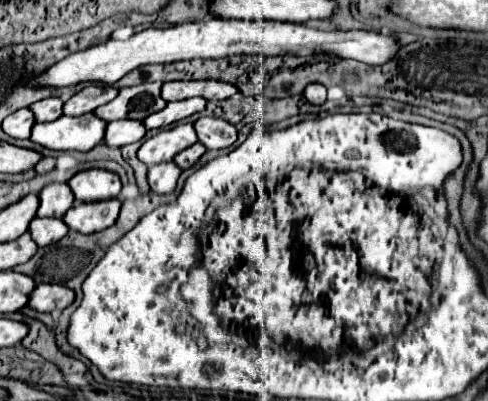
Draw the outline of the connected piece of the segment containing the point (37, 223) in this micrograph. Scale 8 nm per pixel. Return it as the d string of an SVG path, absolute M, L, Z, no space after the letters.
M33 218L29 224L29 234L39 246L59 242L67 232L69 232L67 224L57 218Z

